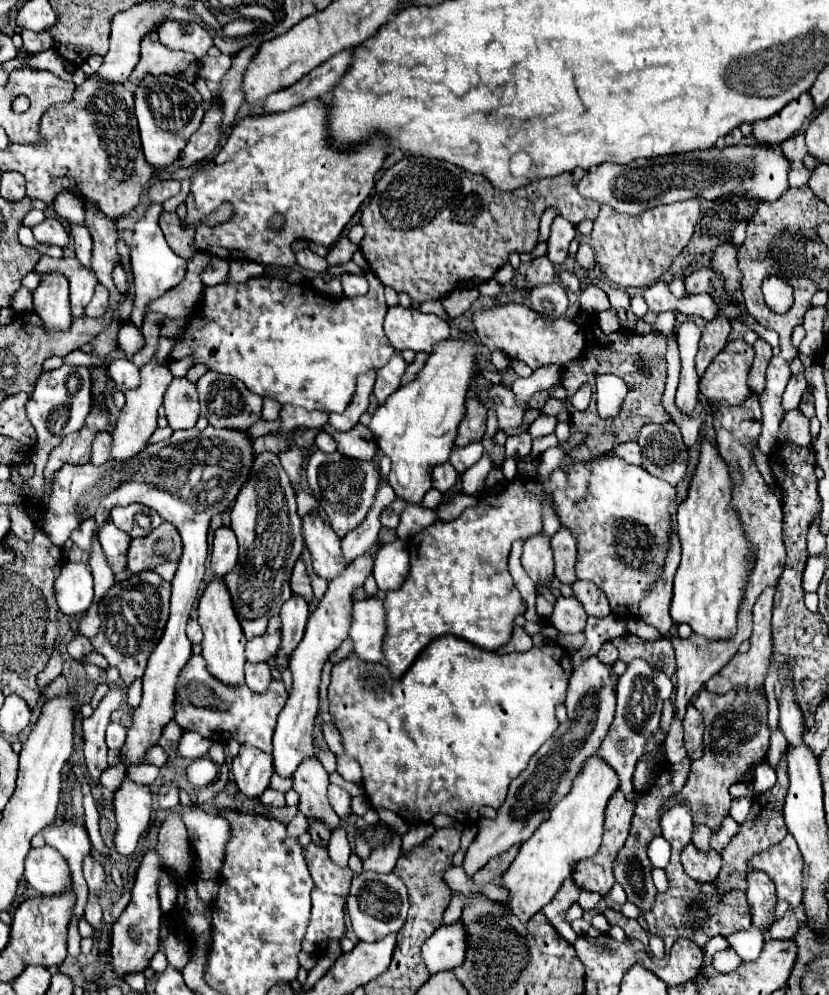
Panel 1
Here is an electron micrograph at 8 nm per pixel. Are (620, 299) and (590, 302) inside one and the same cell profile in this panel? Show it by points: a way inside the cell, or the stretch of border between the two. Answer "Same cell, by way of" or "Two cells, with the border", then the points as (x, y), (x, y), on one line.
Two cells, with the border (586, 282), (601, 288), (607, 294), (612, 307)

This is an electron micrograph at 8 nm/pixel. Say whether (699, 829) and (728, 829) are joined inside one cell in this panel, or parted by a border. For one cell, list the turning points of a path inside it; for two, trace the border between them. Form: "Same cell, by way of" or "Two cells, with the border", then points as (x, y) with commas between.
Two cells, with the border (711, 847), (709, 841), (712, 832)

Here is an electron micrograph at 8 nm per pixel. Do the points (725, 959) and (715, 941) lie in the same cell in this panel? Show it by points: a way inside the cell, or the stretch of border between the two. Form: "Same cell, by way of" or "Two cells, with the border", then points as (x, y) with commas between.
Two cells, with the border (712, 965), (714, 954), (716, 954), (716, 952), (719, 952), (720, 950), (725, 950), (729, 947)

